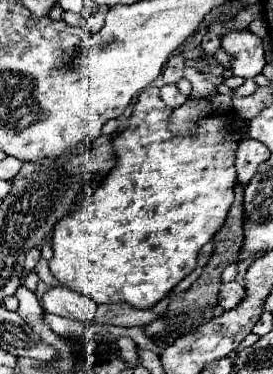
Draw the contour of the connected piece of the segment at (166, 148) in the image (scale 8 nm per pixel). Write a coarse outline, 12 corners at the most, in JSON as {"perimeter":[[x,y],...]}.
{"perimeter":[[157,87],[115,167],[53,231],[53,277],[149,309],[233,203],[215,111],[167,129]]}

